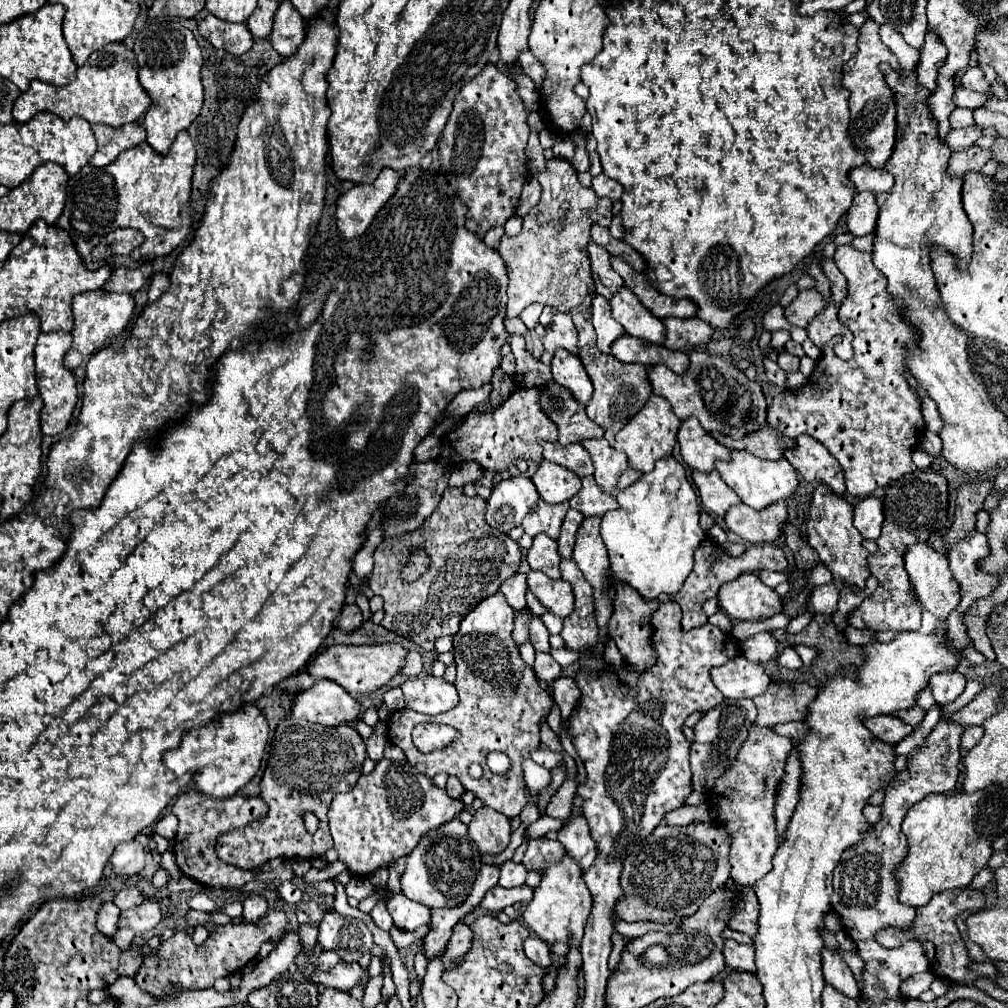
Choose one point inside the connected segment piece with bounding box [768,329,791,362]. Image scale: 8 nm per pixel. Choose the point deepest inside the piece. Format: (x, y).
(779, 338)

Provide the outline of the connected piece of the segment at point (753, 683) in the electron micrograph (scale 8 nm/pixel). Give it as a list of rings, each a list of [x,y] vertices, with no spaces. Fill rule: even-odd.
[[[746,657],[730,659],[728,663],[710,671],[714,685],[728,699],[744,699],[762,695],[772,683],[764,665],[752,663]]]

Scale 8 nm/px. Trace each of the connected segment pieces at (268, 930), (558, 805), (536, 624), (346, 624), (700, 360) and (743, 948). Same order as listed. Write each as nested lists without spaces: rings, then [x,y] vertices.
[[[272,911],[264,915],[258,923],[240,923],[240,925],[220,925],[216,927],[204,945],[194,945],[192,937],[186,931],[174,933],[168,941],[160,945],[158,951],[148,955],[136,973],[134,981],[140,989],[152,993],[154,997],[166,997],[170,985],[182,985],[188,989],[206,989],[212,987],[218,977],[228,977],[248,965],[260,951],[264,943],[276,943],[286,933],[288,915],[284,911]]]
[[[566,779],[562,783],[562,787],[552,795],[548,807],[546,807],[546,815],[548,817],[556,817],[556,819],[568,819],[572,813],[572,801],[576,795],[576,781]]]
[[[538,617],[532,619],[530,623],[530,641],[532,645],[536,647],[536,651],[544,651],[544,653],[550,653],[550,643],[548,643],[548,629],[542,625],[542,621]]]
[[[356,603],[344,605],[344,611],[342,611],[342,617],[340,617],[338,627],[342,627],[344,631],[352,631],[352,629],[356,629],[360,623],[362,623],[362,611],[360,611],[360,607],[358,607]]]
[[[704,349],[690,353],[690,369],[686,371],[686,375],[676,375],[674,371],[658,365],[648,371],[648,377],[654,393],[670,401],[680,421],[698,417],[708,433],[718,431],[726,437],[742,439],[766,425],[768,405],[762,387],[756,381],[748,381],[744,371],[736,369],[732,363],[726,363],[718,355],[706,353]]]
[[[732,939],[724,941],[724,959],[726,965],[736,969],[736,971],[746,971],[746,973],[756,973],[754,965],[754,947],[752,945],[740,945]]]

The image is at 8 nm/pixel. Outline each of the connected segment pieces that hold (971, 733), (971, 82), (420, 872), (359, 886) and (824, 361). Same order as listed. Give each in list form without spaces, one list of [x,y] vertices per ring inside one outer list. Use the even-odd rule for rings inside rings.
[[[966,727],[964,733],[962,733],[962,743],[960,747],[962,749],[972,749],[974,745],[978,745],[978,741],[982,739],[982,727]]]
[[[972,67],[972,69],[966,69],[964,75],[962,75],[962,87],[970,89],[970,91],[978,91],[978,93],[986,93],[988,97],[994,97],[992,89],[990,89],[990,83],[986,81],[984,73],[980,67]]]
[[[452,819],[432,829],[408,855],[402,875],[402,893],[412,901],[428,905],[430,909],[458,907],[470,895],[480,867],[482,859],[476,845],[468,837],[468,827],[460,819]]]
[[[352,877],[350,883],[346,885],[346,895],[348,897],[356,897],[358,901],[372,895],[374,885],[368,881],[368,877]]]
[[[842,245],[836,249],[834,261],[850,285],[850,295],[840,305],[838,317],[854,335],[854,357],[850,361],[840,361],[834,353],[834,345],[842,337],[830,339],[806,387],[782,391],[772,399],[768,407],[768,425],[790,439],[798,435],[818,439],[842,465],[848,493],[854,497],[868,497],[898,477],[916,471],[910,455],[920,445],[926,425],[918,395],[902,375],[904,347],[916,339],[916,331],[894,311],[886,291],[886,275],[874,267],[870,253],[862,253],[852,245]]]

